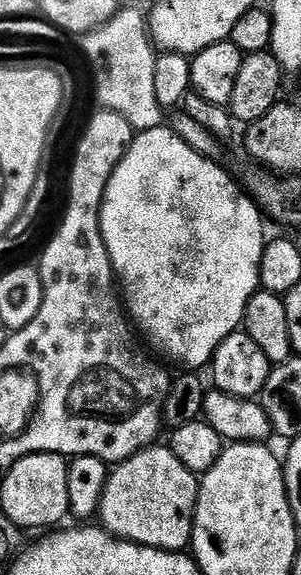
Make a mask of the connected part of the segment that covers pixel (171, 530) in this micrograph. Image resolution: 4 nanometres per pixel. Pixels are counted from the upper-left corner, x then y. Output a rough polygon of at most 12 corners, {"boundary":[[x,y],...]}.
{"boundary":[[168,446],[105,478],[100,527],[181,552],[198,477]]}

